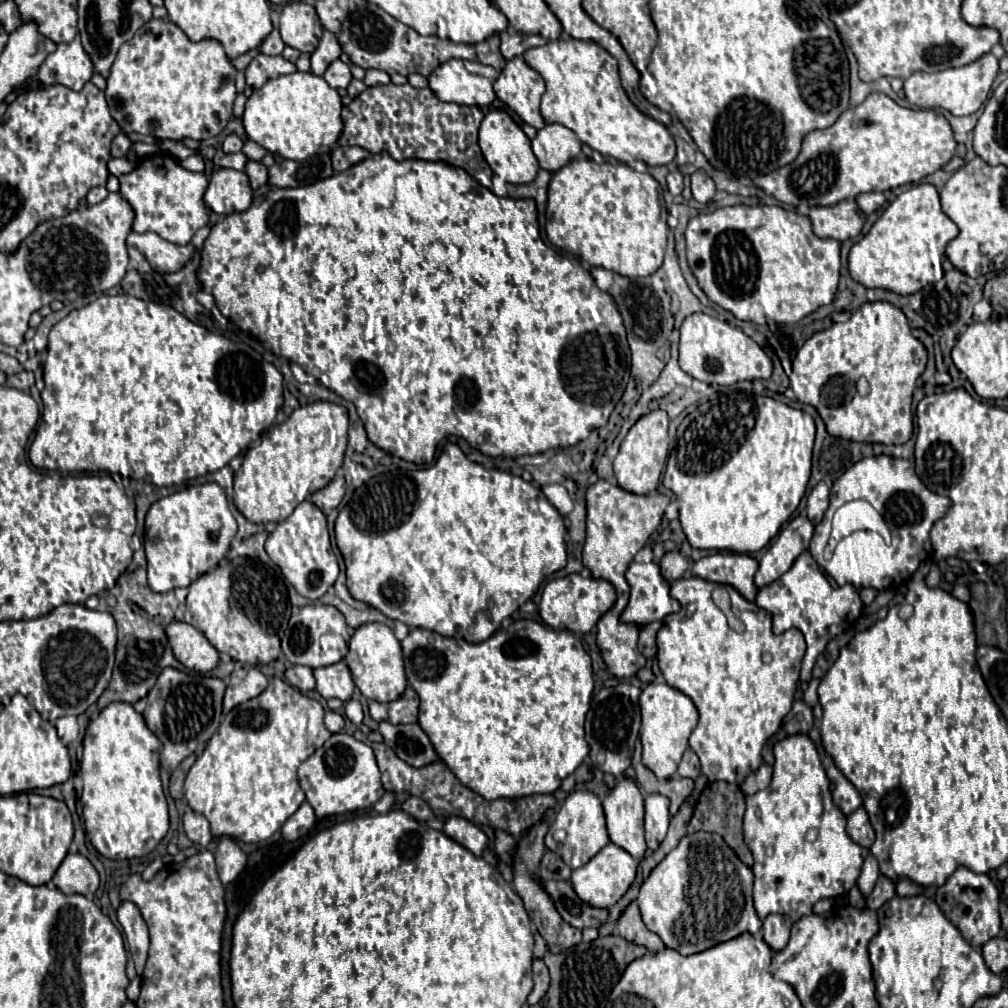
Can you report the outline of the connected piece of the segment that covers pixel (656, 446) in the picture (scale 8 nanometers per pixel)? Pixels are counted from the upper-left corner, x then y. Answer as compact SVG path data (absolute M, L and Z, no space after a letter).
M657 409L657 411L651 411L651 413L643 415L631 427L631 431L623 439L621 449L619 449L619 453L615 457L615 463L613 463L619 487L623 487L625 491L635 493L635 495L649 495L649 493L657 491L659 477L661 477L661 473L665 469L665 463L667 463L667 445L669 445L667 425L669 425L667 413Z

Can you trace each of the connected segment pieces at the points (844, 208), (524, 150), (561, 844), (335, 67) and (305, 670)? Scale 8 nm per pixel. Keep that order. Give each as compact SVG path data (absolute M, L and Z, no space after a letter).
M853 199L841 201L831 207L813 207L811 209L811 223L813 231L821 239L837 239L837 241L847 241L849 237L857 237L865 225L865 215L859 211L859 205Z
M495 109L491 113L485 115L481 129L479 129L479 147L483 151L485 161L489 163L491 171L501 177L507 183L515 183L515 185L523 185L523 183L531 183L539 171L539 163L537 157L531 149L531 141L529 137L521 131L519 125L515 125L515 121L501 109Z
M591 791L569 793L569 797L563 801L561 809L557 811L553 823L549 825L549 831L545 837L547 849L559 853L571 869L579 869L591 857L595 857L607 843L609 843L609 835L607 835L607 827L605 827L601 799Z
M337 59L337 61L333 61L333 63L329 65L329 69L325 71L323 79L325 79L333 89L341 89L341 87L347 87L353 77L351 77L349 65L343 63L341 59Z
M303 665L289 667L289 669L285 671L285 677L287 677L287 681L289 681L293 687L301 689L303 693L315 689L315 675L313 675L313 669L311 669L311 667L303 667Z

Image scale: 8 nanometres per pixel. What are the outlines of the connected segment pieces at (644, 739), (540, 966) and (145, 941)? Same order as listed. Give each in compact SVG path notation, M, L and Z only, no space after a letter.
M649 683L641 693L641 743L643 743L643 763L659 777L667 779L677 771L683 751L689 747L687 739L697 727L699 715L695 705L679 689L667 683Z
M535 959L535 961L533 961L533 981L535 981L535 987L533 987L533 991L529 993L529 997L527 997L527 1003L529 1003L529 1005L539 1003L539 999L547 993L549 983L551 983L549 971L547 971L547 967L545 967L545 963L543 963L541 959Z
M121 903L119 911L117 911L117 919L125 931L127 943L129 943L129 951L137 969L137 975L143 973L145 969L145 961L147 961L147 951L149 951L149 933L147 933L147 925L137 909L137 905L133 903Z

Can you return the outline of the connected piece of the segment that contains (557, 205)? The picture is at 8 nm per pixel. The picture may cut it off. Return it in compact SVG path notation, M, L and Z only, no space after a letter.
M579 157L553 173L549 183L545 231L555 247L579 255L593 267L603 267L625 277L645 277L655 273L663 263L669 227L661 219L659 183L649 173L637 173L627 165L597 165L587 157Z

